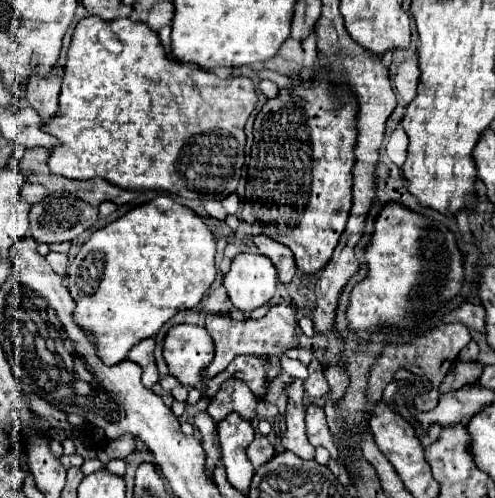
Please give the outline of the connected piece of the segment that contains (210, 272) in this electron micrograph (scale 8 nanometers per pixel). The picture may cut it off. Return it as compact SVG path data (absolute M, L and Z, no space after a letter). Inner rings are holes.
M159 195L149 203L137 205L117 221L95 229L69 265L65 285L77 301L75 319L85 331L95 335L103 363L115 365L123 361L135 343L153 337L175 313L195 309L215 281L215 251L217 239L205 225L205 219L169 195Z

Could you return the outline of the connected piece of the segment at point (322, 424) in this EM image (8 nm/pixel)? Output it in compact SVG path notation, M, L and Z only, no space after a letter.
M311 403L307 407L307 417L305 417L305 425L307 425L307 437L309 437L309 443L313 447L325 447L329 451L329 455L333 459L337 459L337 447L331 439L331 433L329 433L329 425L325 421L325 413L323 413L323 407Z

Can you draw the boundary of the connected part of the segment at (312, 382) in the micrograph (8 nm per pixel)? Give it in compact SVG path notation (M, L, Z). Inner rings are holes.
M321 375L317 377L307 377L305 381L305 391L311 395L311 397L323 397L327 391L329 391L329 385L327 385L327 379Z

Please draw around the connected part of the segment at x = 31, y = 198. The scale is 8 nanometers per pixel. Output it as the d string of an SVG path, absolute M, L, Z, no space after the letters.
M25 183L23 185L23 199L27 201L27 203L37 203L37 201L41 201L43 197L47 197L49 195L49 191L43 187L43 185L31 185L31 183Z

